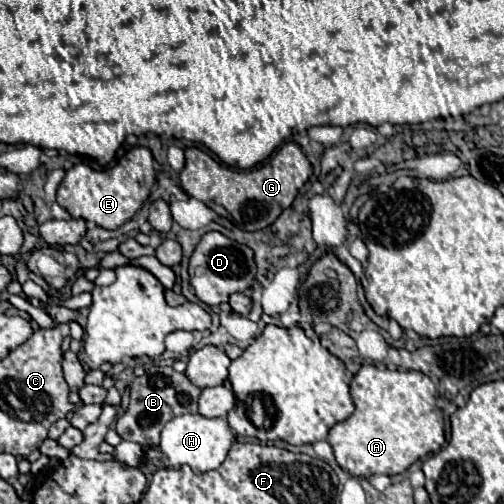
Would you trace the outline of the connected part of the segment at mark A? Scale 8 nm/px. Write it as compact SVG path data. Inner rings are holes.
M366 364L358 370L358 374L350 382L350 396L354 400L354 414L344 422L338 422L328 432L328 444L334 448L336 462L350 472L352 476L370 478L374 474L402 474L408 470L416 460L426 454L438 452L444 446L444 418L442 410L436 408L436 386L434 382L420 372L408 370L388 370L384 366Z

